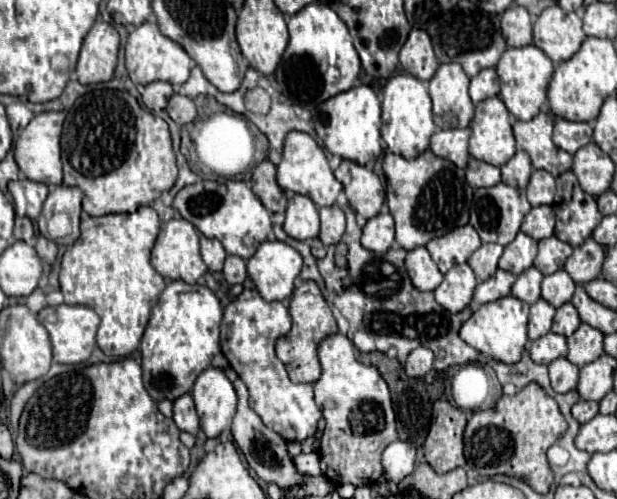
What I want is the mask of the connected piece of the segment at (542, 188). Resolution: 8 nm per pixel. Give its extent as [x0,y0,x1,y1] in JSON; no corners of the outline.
[527,170,555,206]

